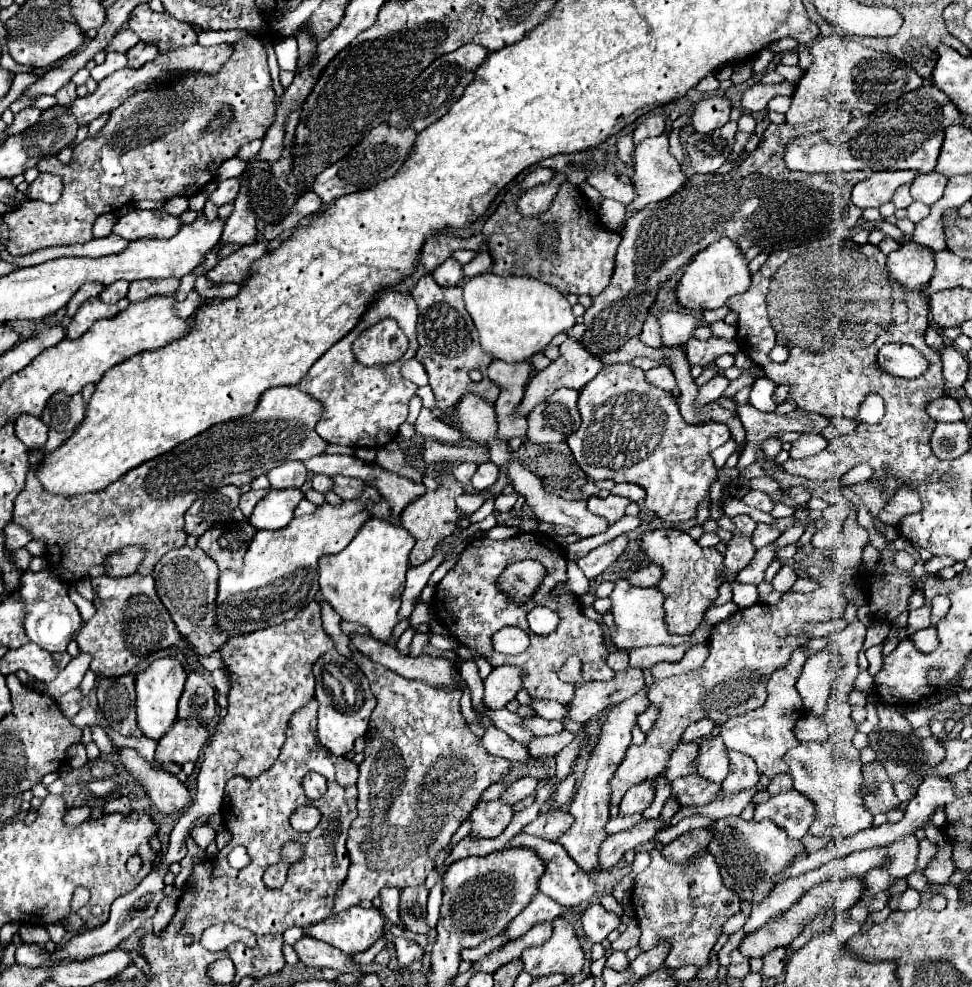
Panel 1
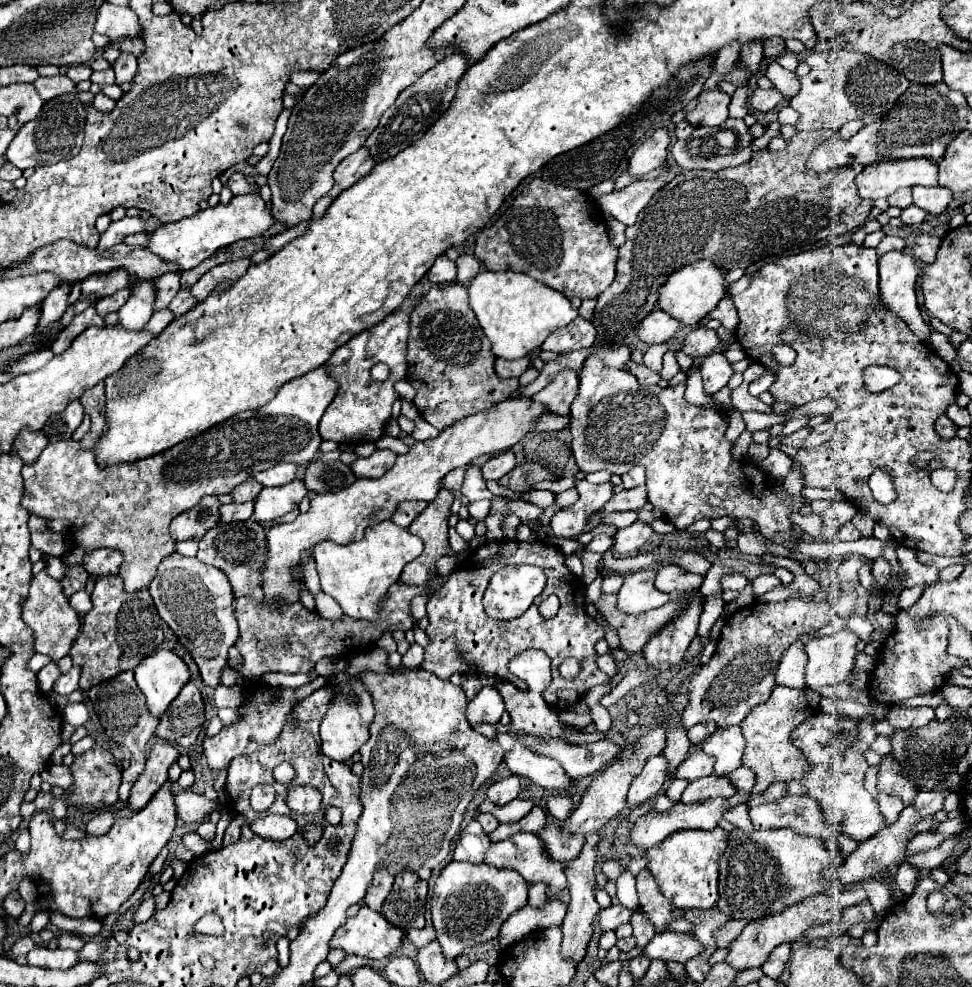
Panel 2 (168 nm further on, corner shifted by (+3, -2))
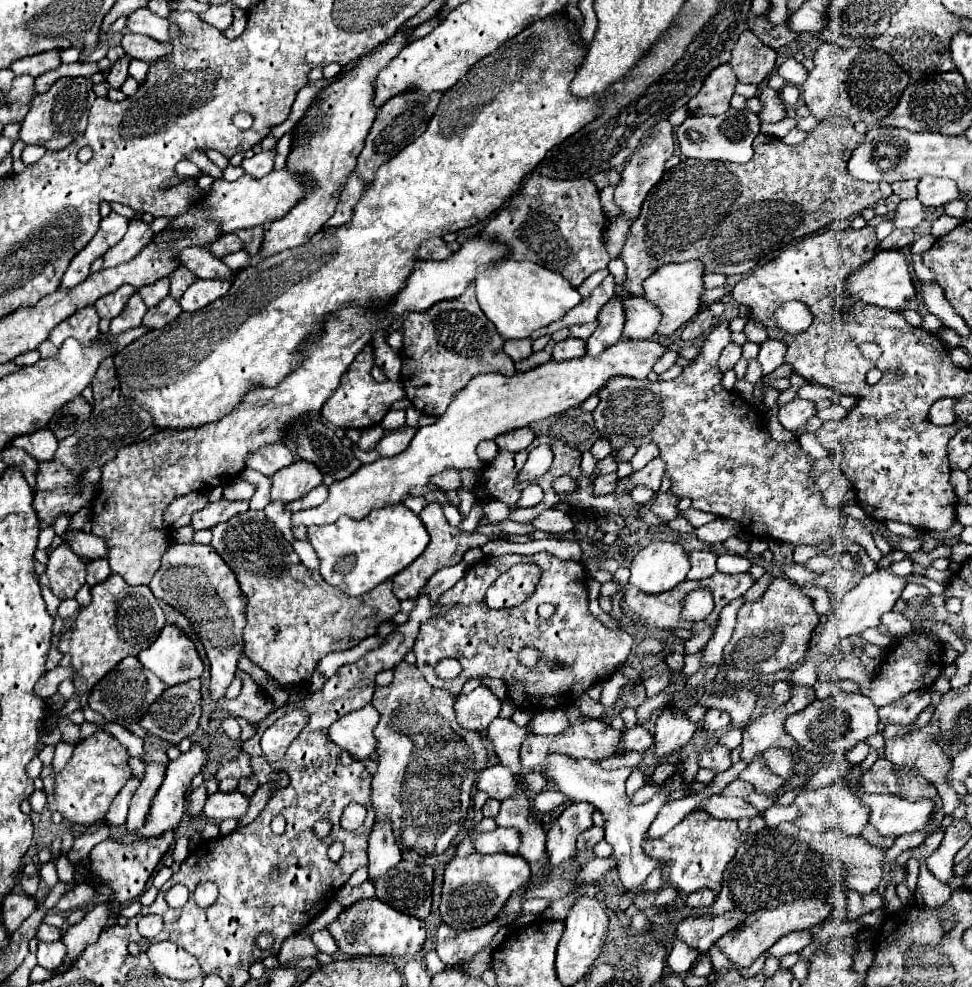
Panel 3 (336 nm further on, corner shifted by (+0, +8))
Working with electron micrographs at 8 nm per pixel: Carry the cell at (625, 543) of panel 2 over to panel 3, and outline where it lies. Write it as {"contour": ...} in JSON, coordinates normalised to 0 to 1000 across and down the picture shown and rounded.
{"contour":[[[683,498],[683,501],[677,501],[677,503],[671,505],[669,519],[675,521],[681,529],[689,529],[691,525],[698,523],[695,511],[698,511],[698,505],[693,501],[689,501],[689,498]]]}

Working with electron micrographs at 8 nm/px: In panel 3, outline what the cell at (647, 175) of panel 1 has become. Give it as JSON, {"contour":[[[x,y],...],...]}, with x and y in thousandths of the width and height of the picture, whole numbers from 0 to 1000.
{"contour":[[[632,221],[632,225],[626,229],[623,233],[623,251],[626,251],[626,257],[632,261],[638,257],[640,249],[642,249],[642,243],[644,243],[644,237],[646,237],[646,231],[650,229],[652,221]]]}

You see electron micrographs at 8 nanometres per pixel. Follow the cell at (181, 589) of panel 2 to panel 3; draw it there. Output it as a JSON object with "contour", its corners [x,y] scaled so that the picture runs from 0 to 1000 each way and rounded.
{"contour":[[[179,549],[169,559],[167,573],[158,582],[154,598],[160,606],[169,608],[195,628],[198,638],[210,652],[216,669],[216,705],[218,709],[226,709],[241,689],[245,665],[249,661],[249,634],[253,634],[253,604],[249,602],[241,580],[218,553]]]}

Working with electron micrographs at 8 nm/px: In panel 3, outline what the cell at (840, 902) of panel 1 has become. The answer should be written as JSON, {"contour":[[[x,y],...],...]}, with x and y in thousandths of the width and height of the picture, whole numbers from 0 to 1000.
{"contour":[[[823,910],[817,912],[813,916],[802,916],[796,922],[780,922],[776,926],[770,926],[770,930],[765,932],[763,938],[751,942],[749,946],[745,946],[737,958],[747,967],[749,973],[753,973],[757,979],[761,981],[770,981],[782,967],[786,967],[788,963],[792,963],[796,958],[796,954],[800,954],[800,950],[805,950],[811,944],[817,942],[829,942],[833,938],[840,938],[842,934],[846,934],[848,930],[852,930],[856,924],[856,918],[850,914],[850,922],[844,918],[837,918],[837,910]]]}

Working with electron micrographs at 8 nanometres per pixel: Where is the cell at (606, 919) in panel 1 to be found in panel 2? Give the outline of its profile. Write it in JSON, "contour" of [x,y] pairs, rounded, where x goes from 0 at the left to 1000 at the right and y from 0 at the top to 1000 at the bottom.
{"contour":[[[635,916],[635,918],[627,918],[627,920],[620,920],[616,924],[616,938],[618,942],[635,942],[635,938],[647,934],[651,928],[651,922]]]}

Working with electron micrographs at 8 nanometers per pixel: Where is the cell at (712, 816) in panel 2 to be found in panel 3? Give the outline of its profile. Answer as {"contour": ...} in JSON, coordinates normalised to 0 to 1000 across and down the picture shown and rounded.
{"contour":[[[737,804],[724,811],[722,821],[739,831],[759,831],[759,829],[774,829],[780,825],[776,817],[772,817],[765,809],[751,809],[745,804]]]}

